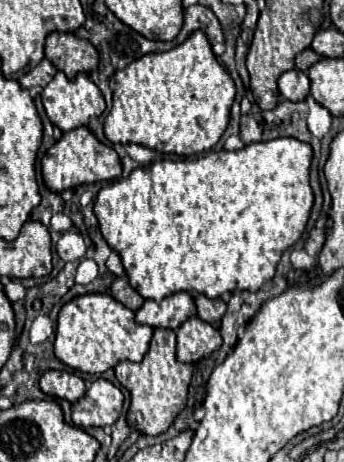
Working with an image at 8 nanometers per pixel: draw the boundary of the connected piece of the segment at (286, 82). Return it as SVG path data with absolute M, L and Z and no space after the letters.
M288 70L278 78L280 94L290 102L300 102L310 94L310 80L306 72L300 70Z

